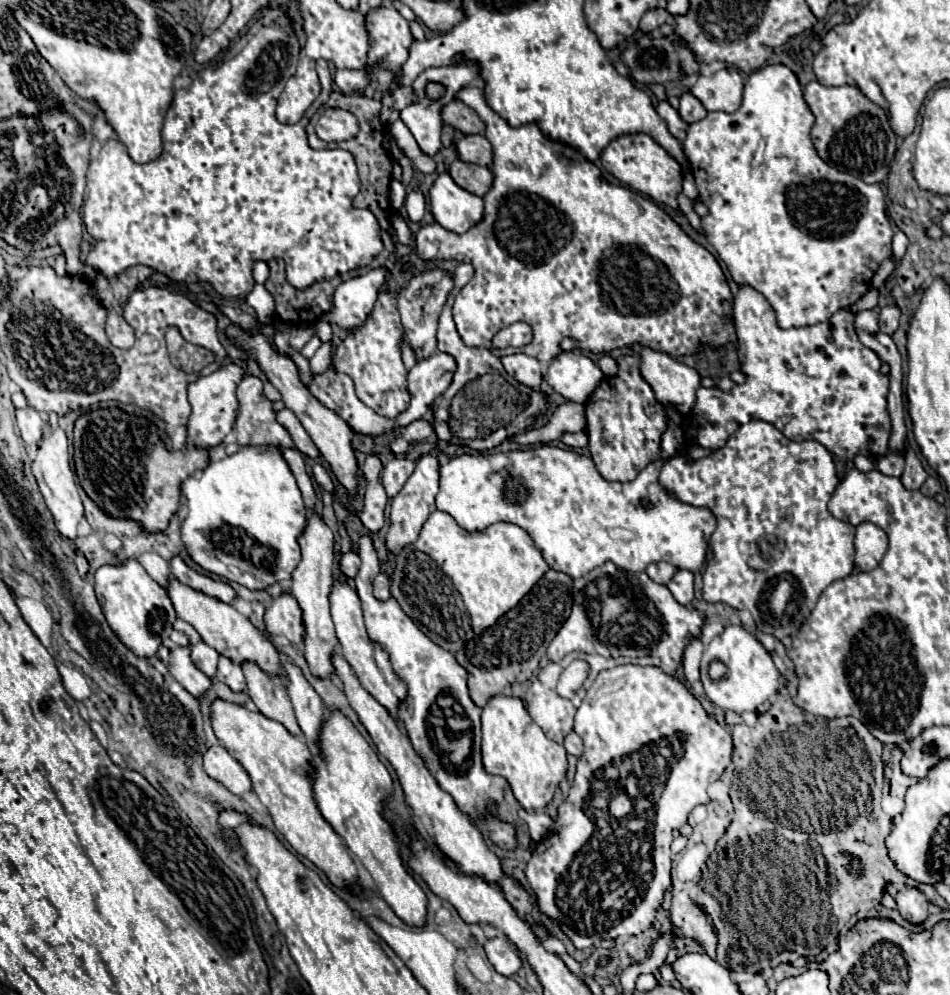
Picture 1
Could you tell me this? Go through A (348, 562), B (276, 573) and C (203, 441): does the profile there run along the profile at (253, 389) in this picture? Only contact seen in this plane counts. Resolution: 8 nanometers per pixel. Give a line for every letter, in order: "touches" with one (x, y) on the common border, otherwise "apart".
A: apart
B: touches (261, 444)
C: touches (238, 404)

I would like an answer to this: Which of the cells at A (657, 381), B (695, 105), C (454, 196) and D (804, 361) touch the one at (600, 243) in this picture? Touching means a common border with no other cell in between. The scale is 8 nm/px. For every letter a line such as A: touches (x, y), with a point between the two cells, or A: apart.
A: touches (650, 347)
B: apart
C: touches (470, 227)
D: touches (732, 320)

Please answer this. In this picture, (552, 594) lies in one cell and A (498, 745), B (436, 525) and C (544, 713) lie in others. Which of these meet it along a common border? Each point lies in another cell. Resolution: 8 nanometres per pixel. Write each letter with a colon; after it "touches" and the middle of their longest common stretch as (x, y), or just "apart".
A: touches (491, 697)
B: touches (508, 609)
C: touches (534, 673)

